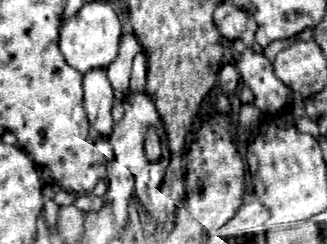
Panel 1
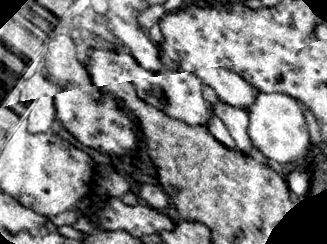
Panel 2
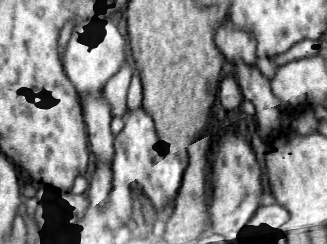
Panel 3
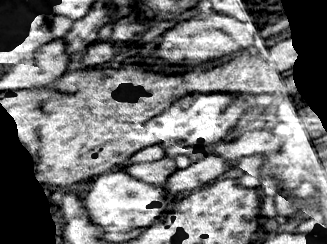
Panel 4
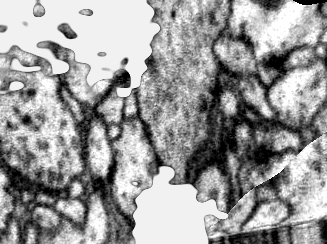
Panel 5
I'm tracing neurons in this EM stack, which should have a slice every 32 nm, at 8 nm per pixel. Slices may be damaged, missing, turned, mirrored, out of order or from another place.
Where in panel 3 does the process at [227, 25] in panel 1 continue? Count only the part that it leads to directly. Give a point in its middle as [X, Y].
[239, 46]

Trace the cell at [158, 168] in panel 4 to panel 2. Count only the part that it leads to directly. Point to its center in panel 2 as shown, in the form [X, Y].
[234, 120]

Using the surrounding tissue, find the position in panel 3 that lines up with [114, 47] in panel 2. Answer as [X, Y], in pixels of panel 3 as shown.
[140, 195]

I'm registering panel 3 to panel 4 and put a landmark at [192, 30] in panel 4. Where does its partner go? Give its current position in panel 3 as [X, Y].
[247, 179]

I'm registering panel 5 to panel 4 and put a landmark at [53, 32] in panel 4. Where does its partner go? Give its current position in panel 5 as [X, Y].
[261, 63]

